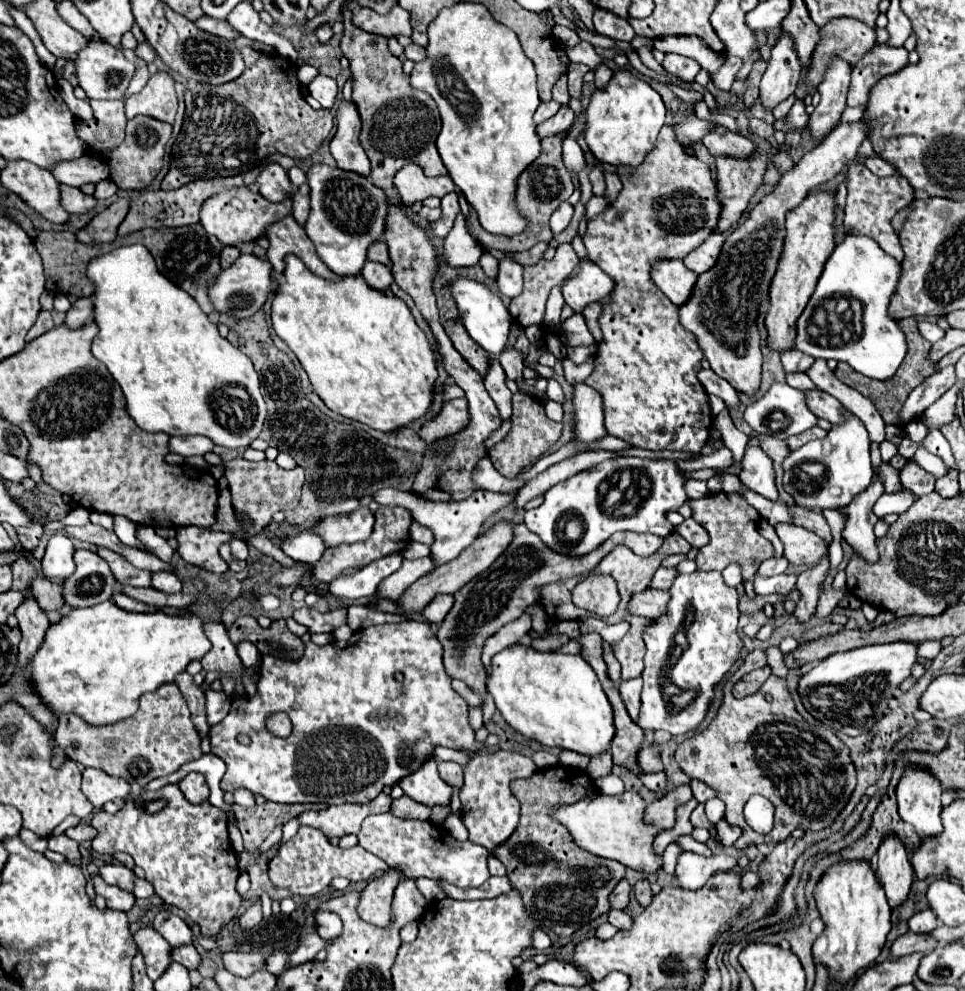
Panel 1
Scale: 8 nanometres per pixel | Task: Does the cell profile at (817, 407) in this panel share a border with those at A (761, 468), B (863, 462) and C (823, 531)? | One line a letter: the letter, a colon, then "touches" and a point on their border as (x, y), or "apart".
A: apart
B: touches (842, 417)
C: apart

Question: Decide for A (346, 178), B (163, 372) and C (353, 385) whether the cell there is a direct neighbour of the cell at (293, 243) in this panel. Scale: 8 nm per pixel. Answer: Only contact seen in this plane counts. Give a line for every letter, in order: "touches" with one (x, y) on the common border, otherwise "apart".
A: touches (317, 254)
B: apart
C: touches (307, 267)

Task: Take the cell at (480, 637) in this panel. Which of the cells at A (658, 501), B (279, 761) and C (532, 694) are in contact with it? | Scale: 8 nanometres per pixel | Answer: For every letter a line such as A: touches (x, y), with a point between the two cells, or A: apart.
A: touches (591, 550)
B: touches (442, 657)
C: touches (484, 681)

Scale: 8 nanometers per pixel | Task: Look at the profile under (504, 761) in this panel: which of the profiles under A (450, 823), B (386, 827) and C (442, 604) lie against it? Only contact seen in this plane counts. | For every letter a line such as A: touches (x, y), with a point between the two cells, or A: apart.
A: touches (464, 826)
B: touches (479, 844)
C: apart

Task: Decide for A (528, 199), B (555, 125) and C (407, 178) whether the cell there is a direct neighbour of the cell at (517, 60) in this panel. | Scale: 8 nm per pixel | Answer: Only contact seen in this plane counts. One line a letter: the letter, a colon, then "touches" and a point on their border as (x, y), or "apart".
A: touches (513, 201)
B: touches (536, 132)
C: touches (452, 181)

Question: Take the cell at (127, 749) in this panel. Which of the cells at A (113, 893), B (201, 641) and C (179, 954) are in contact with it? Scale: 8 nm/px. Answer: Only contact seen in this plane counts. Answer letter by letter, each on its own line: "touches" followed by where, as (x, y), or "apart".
A: apart
B: touches (119, 720)
C: apart

